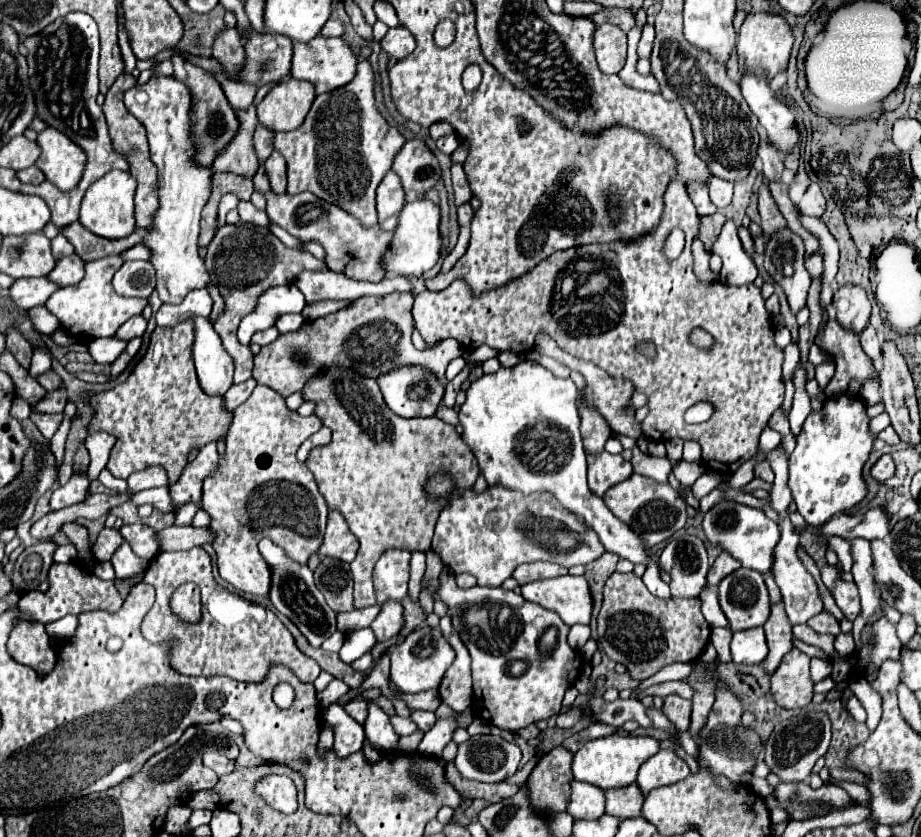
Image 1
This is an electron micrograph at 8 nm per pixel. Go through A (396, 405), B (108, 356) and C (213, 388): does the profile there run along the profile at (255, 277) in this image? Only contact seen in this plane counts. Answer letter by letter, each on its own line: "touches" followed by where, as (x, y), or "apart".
A: apart
B: apart
C: touches (225, 351)

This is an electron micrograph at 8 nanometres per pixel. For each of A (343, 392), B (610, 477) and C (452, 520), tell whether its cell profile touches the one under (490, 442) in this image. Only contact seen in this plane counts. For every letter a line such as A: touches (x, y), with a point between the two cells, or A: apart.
A: touches (472, 452)
B: touches (586, 478)
C: touches (560, 504)

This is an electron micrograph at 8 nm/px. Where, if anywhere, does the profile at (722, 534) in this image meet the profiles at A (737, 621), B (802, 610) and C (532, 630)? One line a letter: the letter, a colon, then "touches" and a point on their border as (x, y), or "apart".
A: touches (753, 569)
B: touches (775, 548)
C: apart

